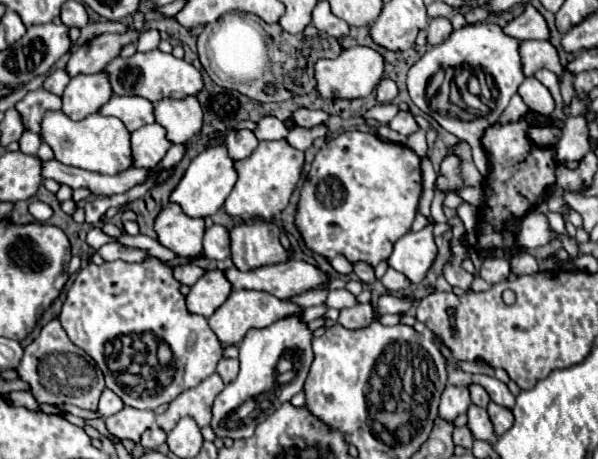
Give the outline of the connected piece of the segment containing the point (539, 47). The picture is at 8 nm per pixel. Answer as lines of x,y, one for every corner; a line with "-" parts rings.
522,41
520,61
526,77
534,75
538,69
546,68
560,78
563,71
558,51
550,45
550,41

